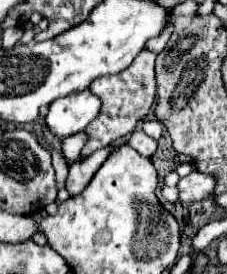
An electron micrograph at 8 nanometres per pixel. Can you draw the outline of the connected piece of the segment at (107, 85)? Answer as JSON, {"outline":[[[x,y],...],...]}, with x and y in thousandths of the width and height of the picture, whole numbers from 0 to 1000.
{"outline":[[[630,179],[551,259],[489,274],[489,281],[436,281],[436,296],[401,303],[392,332],[454,369],[454,391],[445,391],[436,427],[374,471],[383,522],[357,551],[357,580],[392,573],[427,544],[498,529],[524,507],[551,507],[559,493],[577,493],[595,478],[604,449],[648,427],[648,412],[683,369],[683,259],[674,259],[674,245],[683,245],[683,193]]]}

